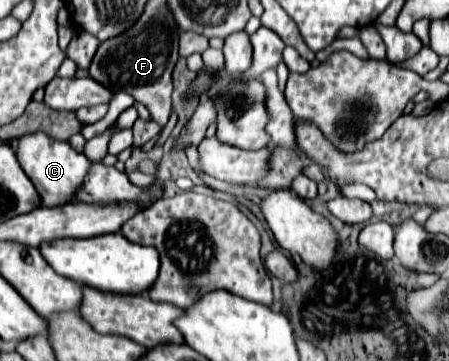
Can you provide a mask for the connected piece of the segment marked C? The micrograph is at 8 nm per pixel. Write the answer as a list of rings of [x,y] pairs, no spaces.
[[[36,132],[36,134],[28,134],[20,138],[16,156],[18,156],[22,170],[36,184],[36,190],[42,198],[42,206],[62,206],[62,204],[72,202],[76,192],[80,190],[80,184],[84,184],[88,166],[92,164],[84,154],[76,152],[68,142],[54,140],[46,136],[44,132]]]

